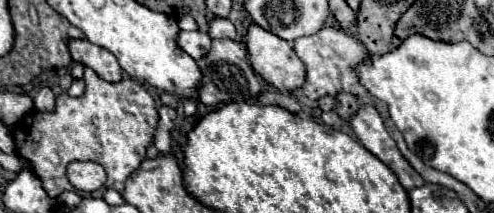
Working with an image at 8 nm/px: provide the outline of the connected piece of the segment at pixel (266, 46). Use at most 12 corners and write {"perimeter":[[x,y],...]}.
{"perimeter":[[252,23],[254,71],[278,91],[304,85],[306,67],[288,41]]}

